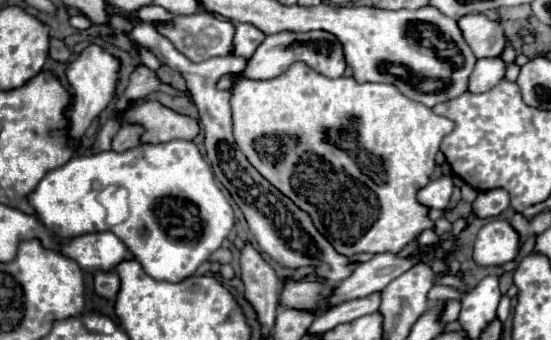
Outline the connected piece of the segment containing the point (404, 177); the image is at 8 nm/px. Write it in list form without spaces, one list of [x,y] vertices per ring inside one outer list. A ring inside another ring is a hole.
[[[293,63],[283,75],[269,79],[269,81],[251,81],[241,79],[231,95],[231,109],[233,109],[233,133],[237,139],[239,149],[245,153],[249,163],[273,185],[277,187],[285,197],[289,197],[299,209],[303,209],[311,219],[317,231],[335,247],[337,253],[349,257],[355,253],[401,253],[409,243],[413,243],[425,229],[433,229],[434,222],[429,219],[429,207],[417,201],[417,193],[429,183],[433,171],[435,171],[435,155],[439,151],[441,139],[453,131],[455,123],[447,117],[435,115],[429,107],[423,103],[417,103],[409,97],[405,97],[395,85],[391,83],[357,83],[353,77],[337,77],[329,79],[321,73],[309,69],[305,63]]]

